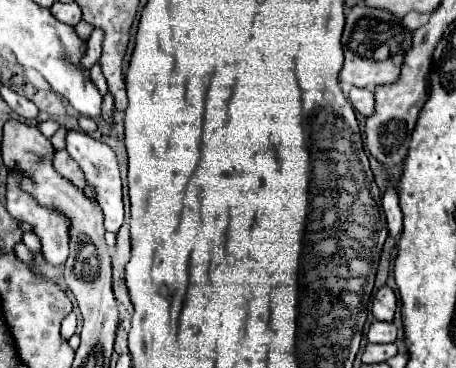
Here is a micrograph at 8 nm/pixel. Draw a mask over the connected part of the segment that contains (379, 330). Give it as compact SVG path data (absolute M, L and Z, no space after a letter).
M372 322L370 330L368 330L368 342L394 342L396 340L396 326L392 322Z

